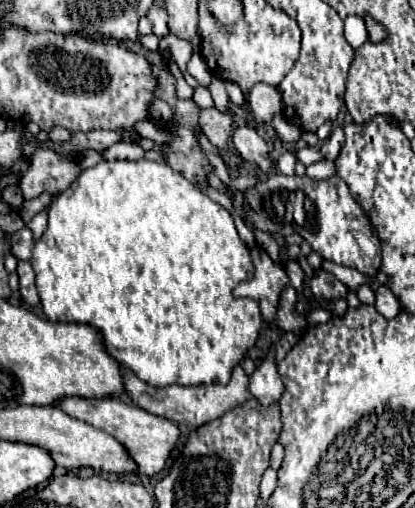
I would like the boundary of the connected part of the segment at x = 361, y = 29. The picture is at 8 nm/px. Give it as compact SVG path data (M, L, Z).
M347 16L345 18L345 38L353 48L359 48L367 38L367 26L359 16Z

